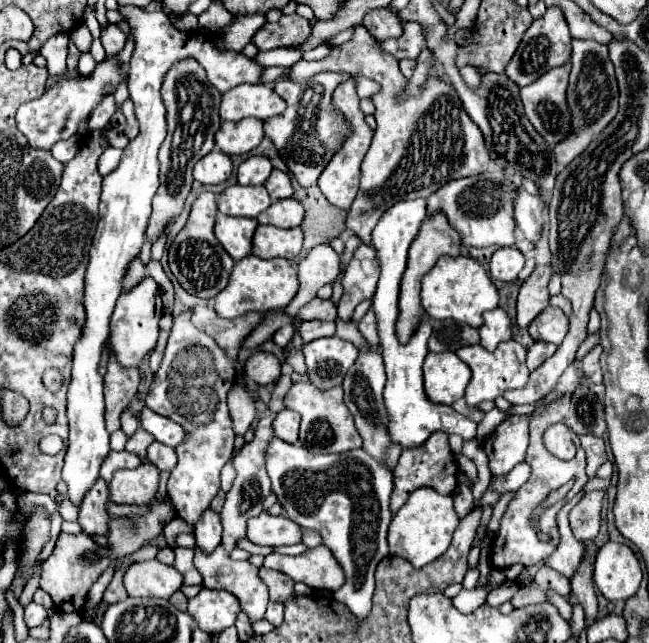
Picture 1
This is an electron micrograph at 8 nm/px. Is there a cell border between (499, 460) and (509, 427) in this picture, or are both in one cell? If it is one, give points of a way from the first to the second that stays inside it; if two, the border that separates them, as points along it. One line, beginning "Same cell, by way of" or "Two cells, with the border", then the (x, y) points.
Same cell, by way of (512, 446)

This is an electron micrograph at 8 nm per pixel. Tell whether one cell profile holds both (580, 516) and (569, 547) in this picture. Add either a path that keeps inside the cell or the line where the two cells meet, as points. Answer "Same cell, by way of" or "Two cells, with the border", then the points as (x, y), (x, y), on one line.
Two cells, with the border (584, 543), (580, 542), (572, 534), (569, 515), (572, 508), (582, 500), (582, 496), (585, 496), (585, 494)

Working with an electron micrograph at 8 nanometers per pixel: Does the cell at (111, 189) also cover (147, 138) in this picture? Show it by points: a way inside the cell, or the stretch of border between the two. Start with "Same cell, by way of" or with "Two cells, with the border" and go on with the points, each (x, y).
Same cell, by way of (138, 167)

